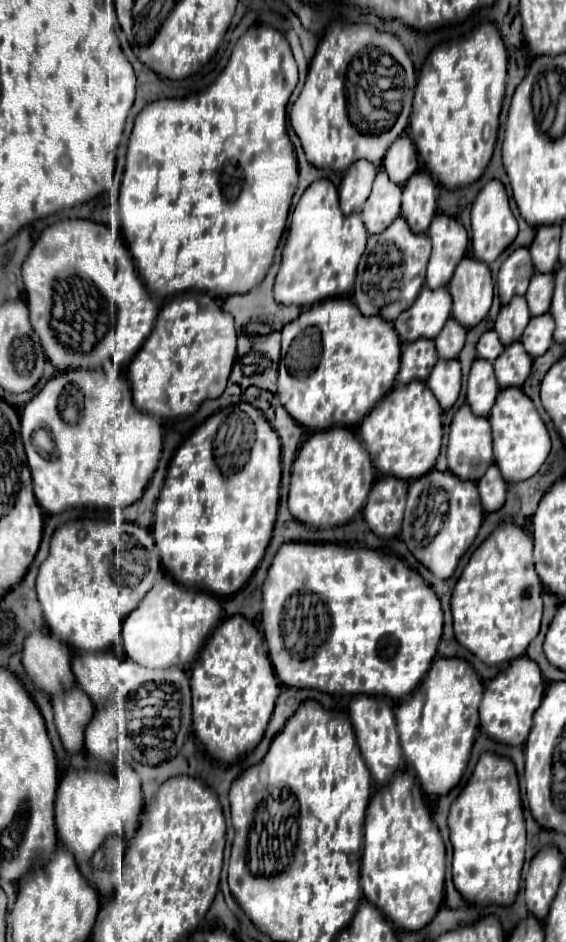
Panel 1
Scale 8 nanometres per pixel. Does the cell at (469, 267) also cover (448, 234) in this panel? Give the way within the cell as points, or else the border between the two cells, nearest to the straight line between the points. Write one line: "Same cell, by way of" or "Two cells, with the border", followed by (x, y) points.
Two cells, with the border (447, 286), (450, 278), (454, 275), (456, 266), (468, 254)

